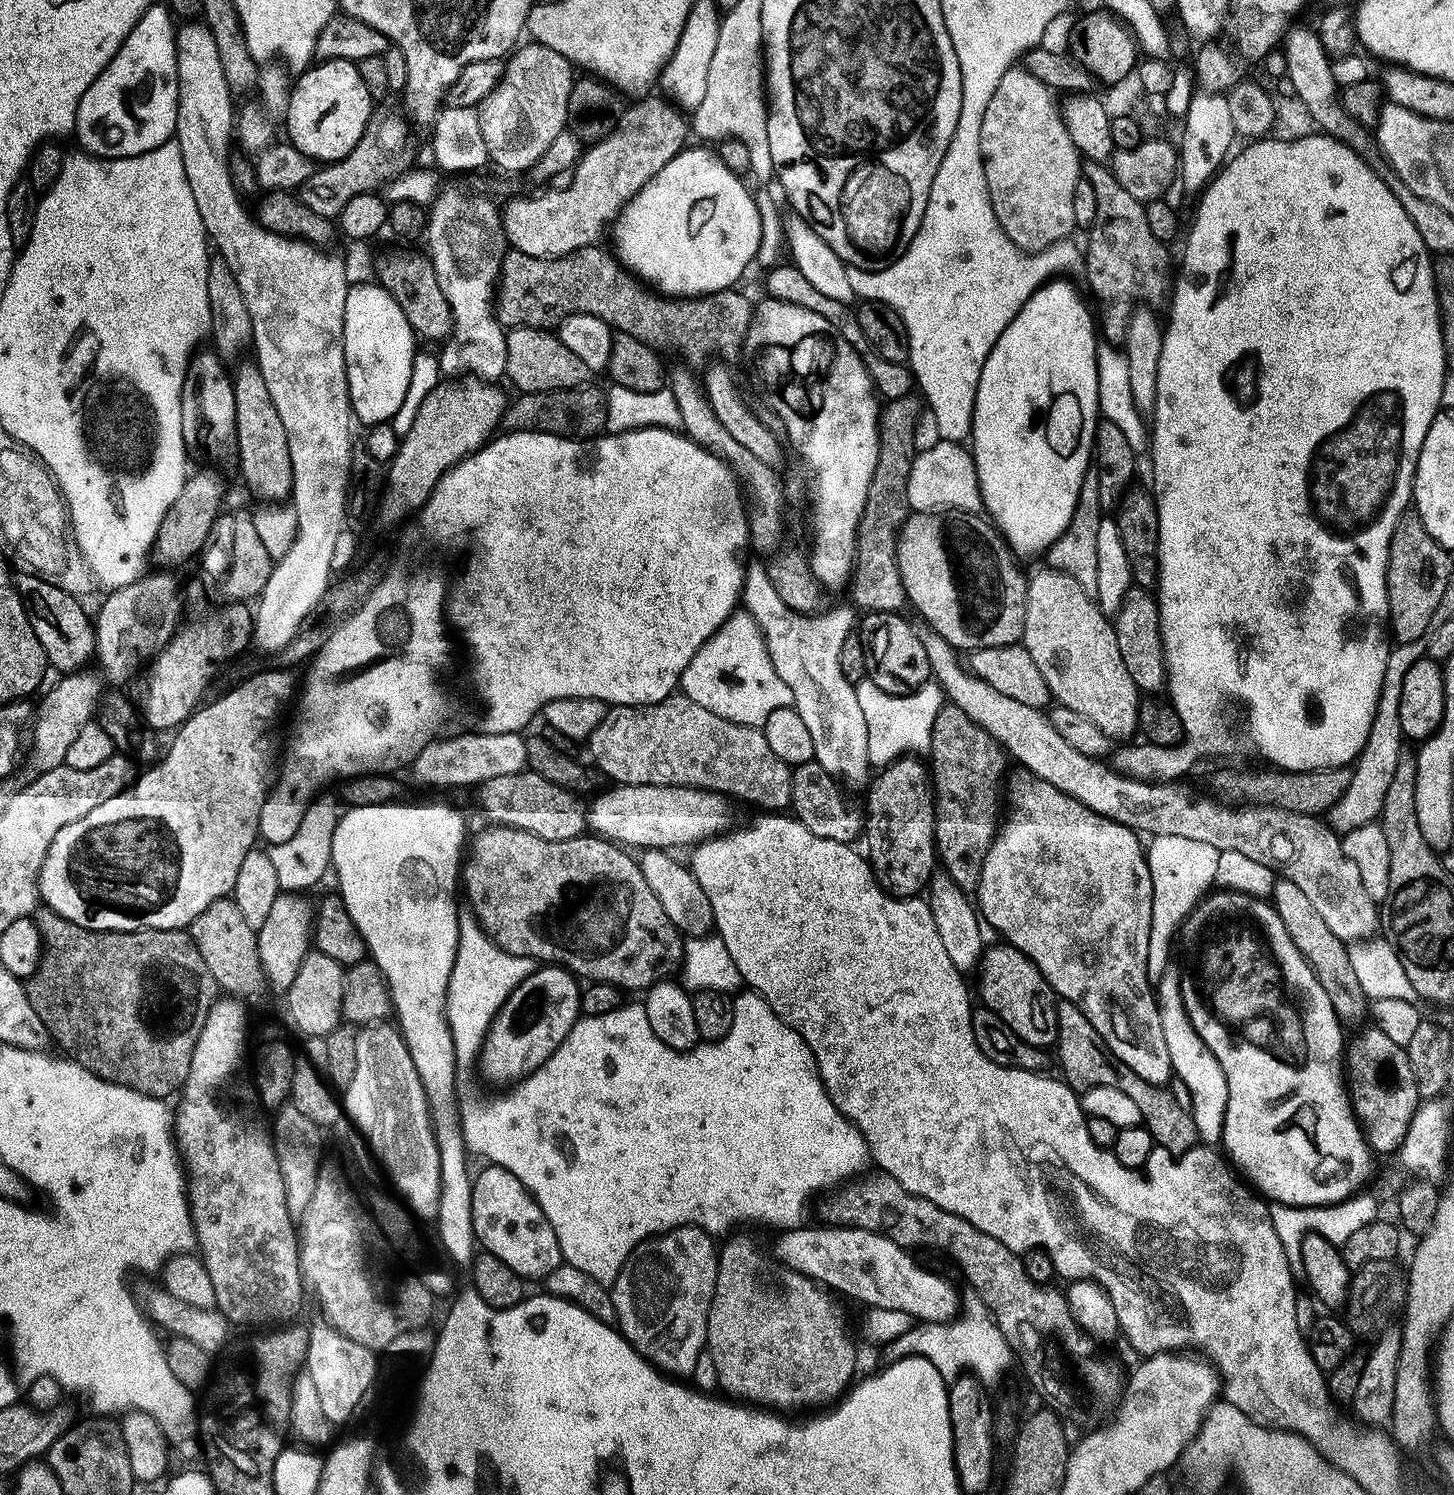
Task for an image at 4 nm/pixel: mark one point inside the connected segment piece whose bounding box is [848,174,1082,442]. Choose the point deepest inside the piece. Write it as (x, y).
(962, 280)

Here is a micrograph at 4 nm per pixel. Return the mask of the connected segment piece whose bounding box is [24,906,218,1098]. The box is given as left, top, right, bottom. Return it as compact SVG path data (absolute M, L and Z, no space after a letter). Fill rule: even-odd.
M47 906L37 907L34 919L38 926L38 934L42 938L44 953L40 955L38 966L34 974L28 977L24 989L30 998L30 1006L34 1006L34 1014L38 1014L38 1018L42 1018L42 1022L48 1028L49 1037L55 1043L57 1040L68 1051L65 1053L77 1064L111 1084L121 1084L135 1092L157 1098L168 1098L171 1092L179 1093L190 1074L190 1058L194 1054L198 1034L202 1034L202 1026L210 1014L212 1004L218 999L218 985L214 974L210 974L202 954L198 954L198 946L194 946L191 935L178 928L99 932L78 926ZM158 960L178 960L178 964L200 970L202 976L202 1008L184 1018L178 1028L166 1032L168 1042L158 1042L154 1030L148 1024L160 1020L150 1020L148 1012L140 1006L142 974L148 968L148 964Z

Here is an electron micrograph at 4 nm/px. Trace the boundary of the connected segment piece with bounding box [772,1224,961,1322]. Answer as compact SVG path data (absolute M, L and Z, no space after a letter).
M824 1224L816 1228L800 1227L781 1231L772 1249L773 1256L788 1268L867 1307L902 1310L922 1322L948 1322L959 1315L961 1297L957 1287L922 1268L893 1239L865 1228Z

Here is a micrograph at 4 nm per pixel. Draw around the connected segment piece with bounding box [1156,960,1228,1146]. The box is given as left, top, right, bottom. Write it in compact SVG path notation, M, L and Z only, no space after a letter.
M1169 961L1156 985L1157 1004L1160 1010L1163 1038L1166 1040L1166 1046L1170 1053L1173 1073L1178 1080L1180 1078L1181 1082L1188 1087L1188 1092L1192 1095L1190 1111L1200 1140L1205 1145L1212 1146L1224 1134L1224 1106L1228 1094L1228 1083L1222 1066L1218 1064L1218 1058L1214 1058L1212 1051L1198 1037L1189 1016L1186 1014L1185 1003L1182 1002L1181 994L1182 976L1181 965L1177 961Z

